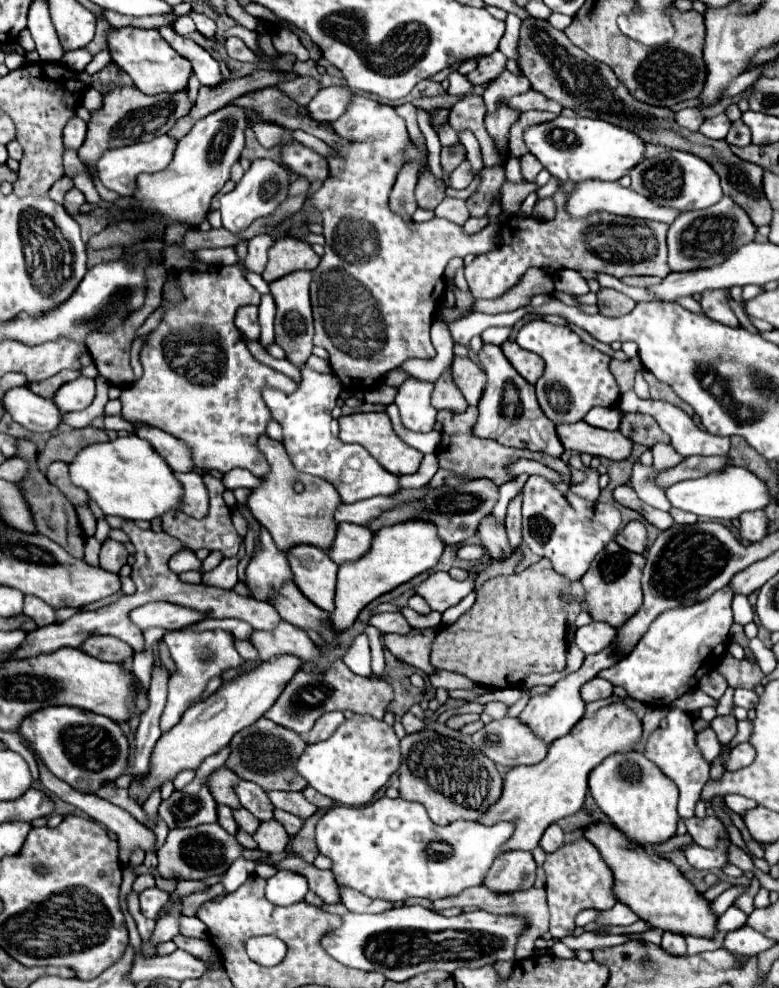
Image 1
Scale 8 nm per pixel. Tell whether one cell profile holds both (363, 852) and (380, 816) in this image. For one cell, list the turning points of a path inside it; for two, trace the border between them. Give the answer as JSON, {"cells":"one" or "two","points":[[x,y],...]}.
{"cells":"one","points":[[364,848]]}

